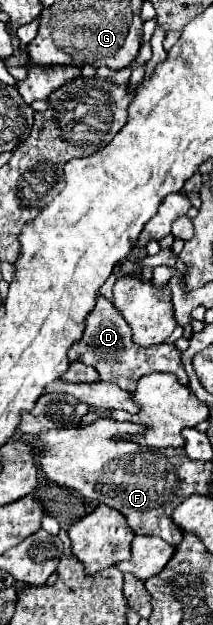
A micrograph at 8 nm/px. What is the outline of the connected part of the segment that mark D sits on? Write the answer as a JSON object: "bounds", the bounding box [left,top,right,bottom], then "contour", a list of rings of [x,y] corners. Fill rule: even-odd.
{"bounds":[68,297,188,391],"contour":[[[98,297],[96,299],[96,307],[88,313],[86,317],[86,329],[84,329],[84,335],[80,341],[74,343],[74,347],[68,351],[68,359],[74,363],[74,361],[84,361],[86,365],[108,365],[108,367],[96,367],[98,375],[102,381],[112,381],[116,383],[118,387],[122,387],[124,391],[134,391],[134,385],[138,381],[138,377],[142,375],[148,375],[148,373],[154,373],[154,371],[166,371],[166,373],[174,373],[178,377],[178,381],[182,385],[188,383],[188,377],[186,377],[186,371],[184,371],[184,365],[180,361],[180,351],[170,345],[168,351],[166,351],[166,365],[168,367],[152,367],[150,365],[150,349],[144,349],[144,347],[138,347],[134,341],[132,341],[132,331],[126,323],[126,319],[122,317],[122,313],[112,305],[112,301],[108,301],[106,297]]]}

